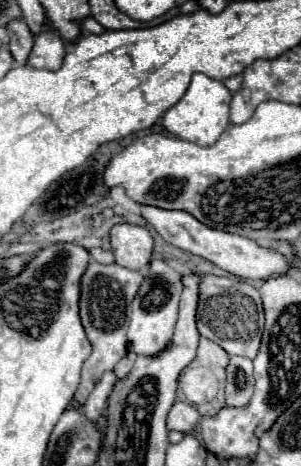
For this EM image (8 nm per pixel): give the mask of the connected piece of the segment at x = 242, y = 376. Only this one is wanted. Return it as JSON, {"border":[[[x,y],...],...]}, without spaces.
{"border":[[[231,356],[227,366],[227,388],[225,388],[225,404],[233,408],[243,408],[249,404],[253,396],[253,362],[249,358]]]}

